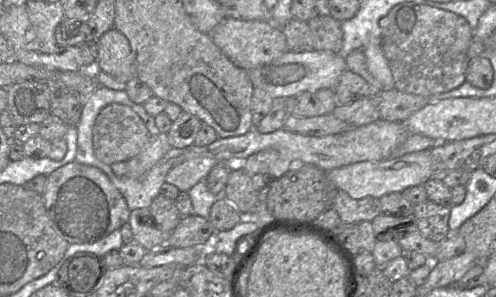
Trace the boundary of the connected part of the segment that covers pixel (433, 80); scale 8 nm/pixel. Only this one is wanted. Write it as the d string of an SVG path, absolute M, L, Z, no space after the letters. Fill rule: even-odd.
M402 2L394 5L379 20L379 24L381 46L395 81L395 89L433 97L466 81L473 29L462 16L424 4Z

